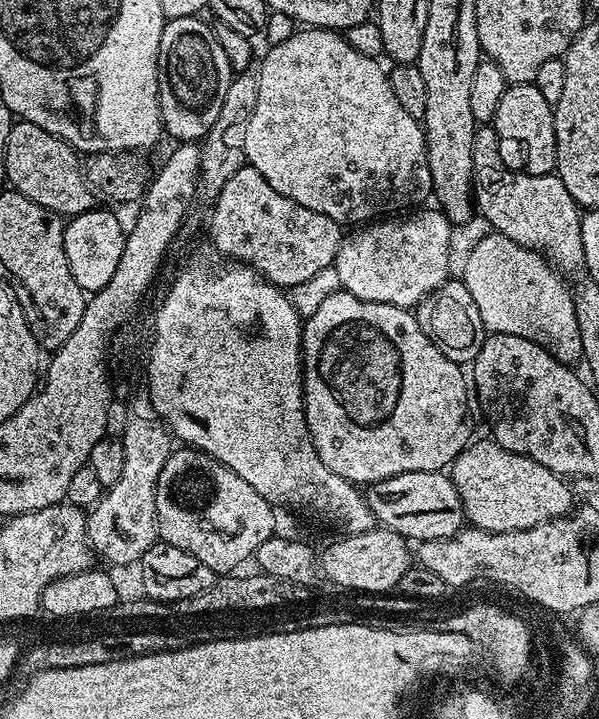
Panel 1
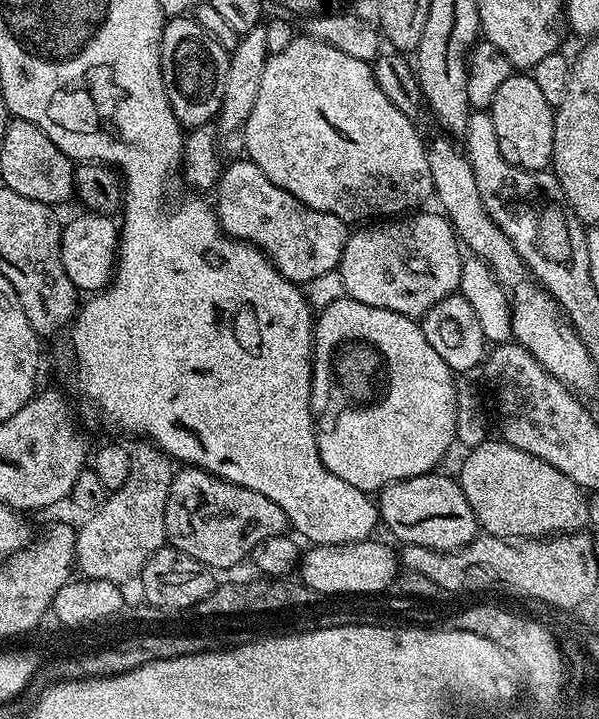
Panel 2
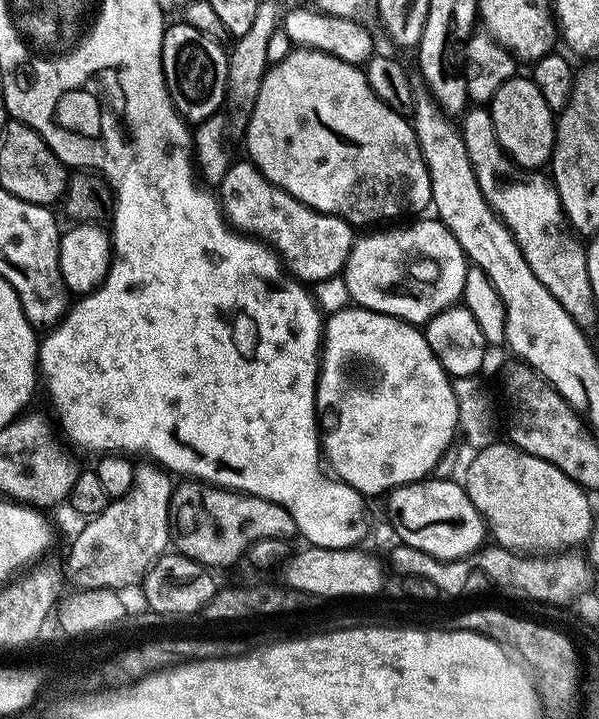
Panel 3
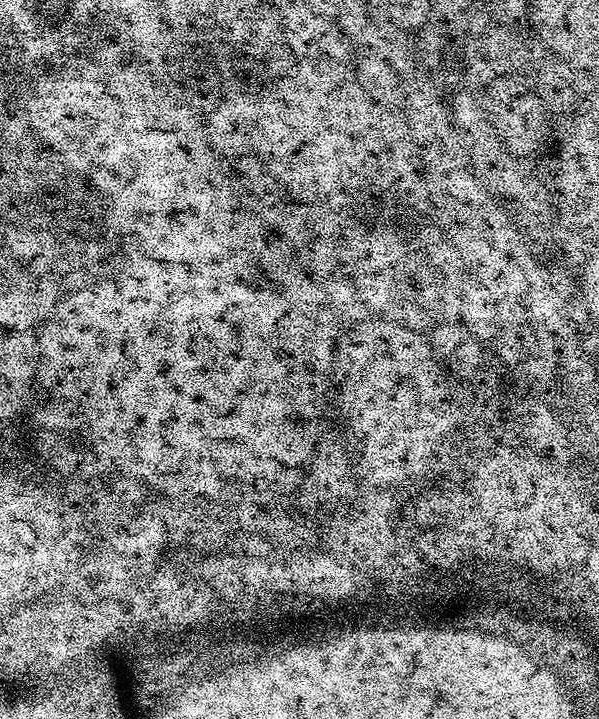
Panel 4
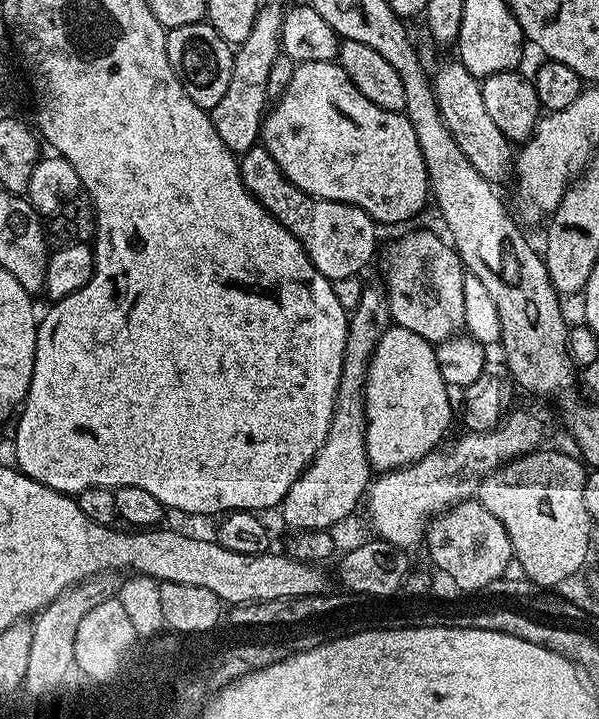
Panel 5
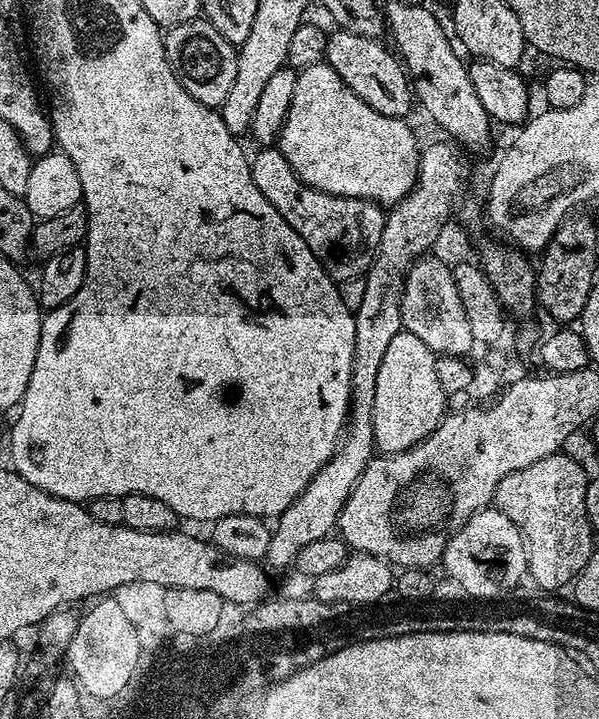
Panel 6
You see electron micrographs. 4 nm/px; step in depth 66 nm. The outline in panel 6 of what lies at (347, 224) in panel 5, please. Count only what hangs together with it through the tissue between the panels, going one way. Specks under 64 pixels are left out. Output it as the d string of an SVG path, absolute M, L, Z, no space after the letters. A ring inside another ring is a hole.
M264 146L259 151L257 156L251 157L250 163L254 186L258 186L258 190L262 190L262 198L266 198L266 202L270 202L270 206L274 206L274 210L278 210L278 214L282 214L282 218L286 218L288 225L297 232L298 238L302 238L302 242L306 242L306 246L310 246L310 250L314 250L314 254L324 263L325 270L333 280L343 282L363 277L367 273L368 267L371 266L373 258L376 257L380 246L386 215L385 209L379 204L375 204L373 200L335 196L312 188L306 182L302 182L302 178L298 178L298 174L294 174L290 162L286 162L279 147Z

